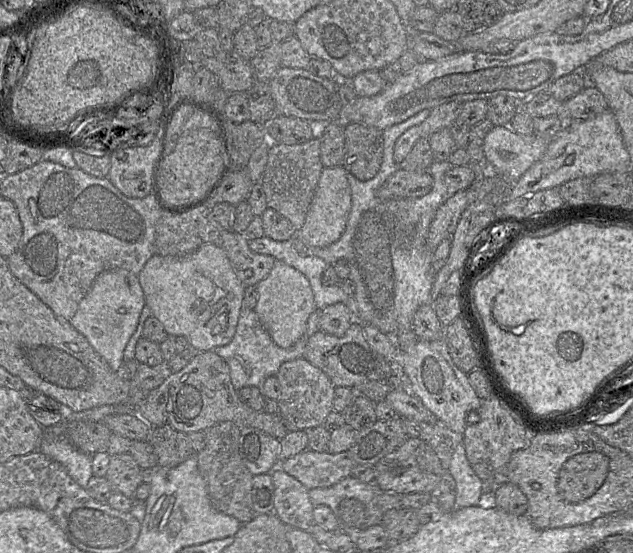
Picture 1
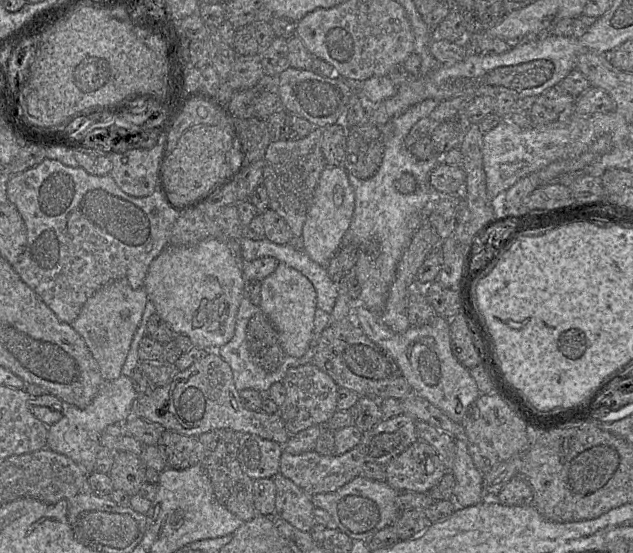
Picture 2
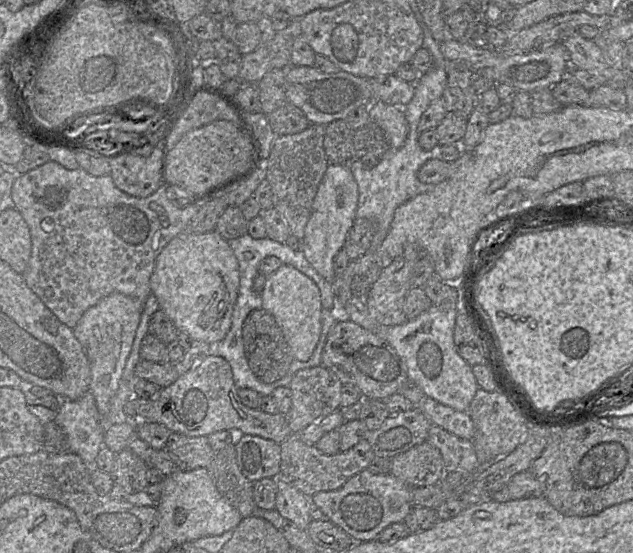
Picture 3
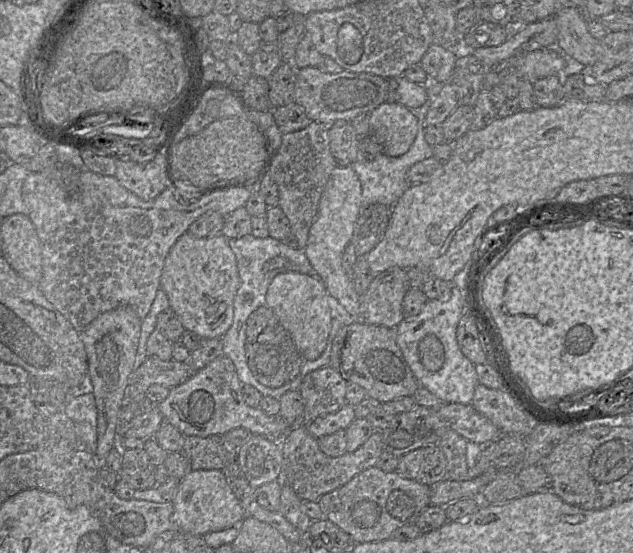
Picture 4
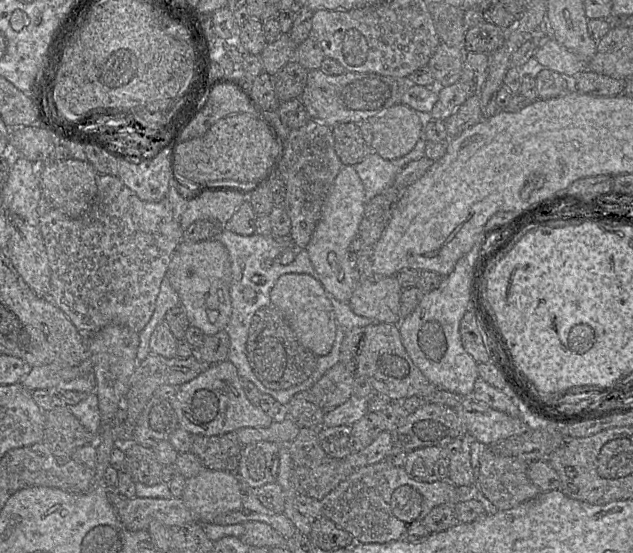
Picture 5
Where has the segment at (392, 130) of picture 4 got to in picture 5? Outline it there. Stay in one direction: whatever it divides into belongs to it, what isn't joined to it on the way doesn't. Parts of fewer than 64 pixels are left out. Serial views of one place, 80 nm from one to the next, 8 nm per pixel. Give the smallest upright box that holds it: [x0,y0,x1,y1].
[369,103,430,160]

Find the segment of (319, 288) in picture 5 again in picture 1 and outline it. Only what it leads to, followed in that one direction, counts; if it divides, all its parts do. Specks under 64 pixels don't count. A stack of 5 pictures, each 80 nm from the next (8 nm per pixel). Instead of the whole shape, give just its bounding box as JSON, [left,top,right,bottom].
[253,261,316,347]

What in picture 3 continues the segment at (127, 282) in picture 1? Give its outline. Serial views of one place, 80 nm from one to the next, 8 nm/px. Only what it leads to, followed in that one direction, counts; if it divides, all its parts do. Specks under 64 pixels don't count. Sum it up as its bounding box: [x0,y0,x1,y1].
[73,292,144,416]

